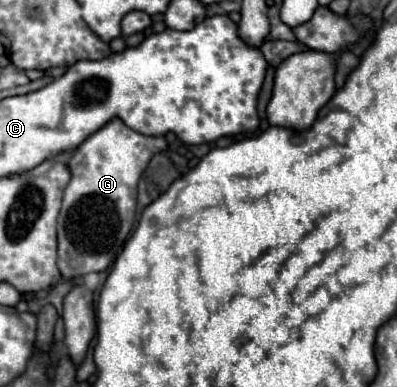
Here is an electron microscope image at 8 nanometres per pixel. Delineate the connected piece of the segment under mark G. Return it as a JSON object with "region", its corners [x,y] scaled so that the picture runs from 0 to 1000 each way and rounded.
{"region":[[[280,307],[249,339],[224,349],[189,390],[174,416],[179,468],[164,483],[159,535],[144,566],[144,690],[159,721],[184,721],[199,705],[234,705],[264,700],[300,654],[300,618],[305,638],[320,623],[335,571],[340,571],[340,525],[345,525],[345,478],[350,463],[375,421],[375,411],[395,395],[421,385],[416,354],[370,354],[335,333],[325,333],[305,307]]]}

